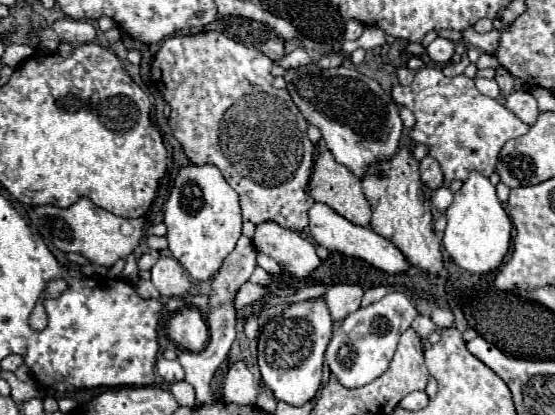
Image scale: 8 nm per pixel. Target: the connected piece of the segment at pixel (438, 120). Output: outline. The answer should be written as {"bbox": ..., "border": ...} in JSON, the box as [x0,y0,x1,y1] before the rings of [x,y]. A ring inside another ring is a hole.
{"bbox":[391,67,529,187],"border":[[[441,67],[419,69],[411,85],[395,85],[391,95],[397,105],[407,107],[415,115],[409,137],[417,145],[429,145],[429,155],[437,159],[443,171],[443,187],[449,187],[455,179],[465,181],[473,169],[489,177],[495,171],[501,147],[511,137],[515,139],[529,131],[529,125],[519,121],[505,105],[481,95],[473,79],[465,75],[445,77]]]}

